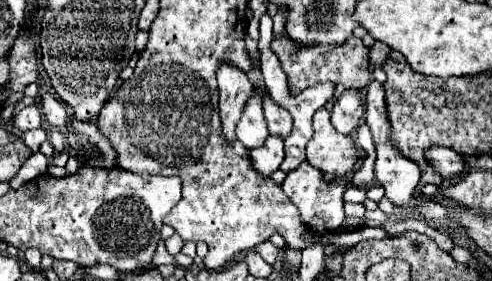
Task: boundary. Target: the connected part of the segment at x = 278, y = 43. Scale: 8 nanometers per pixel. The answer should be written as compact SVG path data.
M280 33L278 37L272 39L270 45L282 63L284 73L288 75L290 95L298 95L306 87L312 87L318 83L334 83L334 85L340 83L344 87L364 89L372 81L372 71L366 55L368 49L354 35L348 37L342 45L298 45L294 39Z

